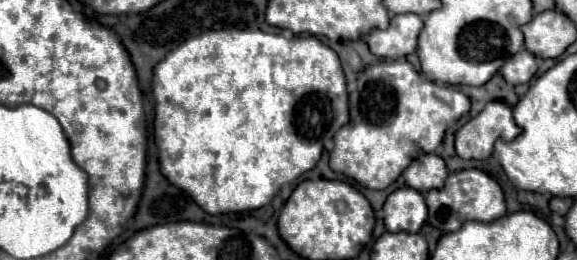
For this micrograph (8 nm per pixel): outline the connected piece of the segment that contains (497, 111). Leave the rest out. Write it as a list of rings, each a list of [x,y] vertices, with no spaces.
[[[490,101],[474,119],[456,131],[456,153],[462,159],[488,159],[496,139],[512,141],[520,127],[512,119],[512,109],[504,101]]]

